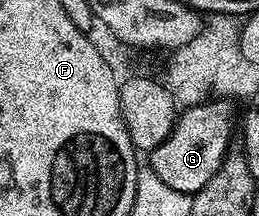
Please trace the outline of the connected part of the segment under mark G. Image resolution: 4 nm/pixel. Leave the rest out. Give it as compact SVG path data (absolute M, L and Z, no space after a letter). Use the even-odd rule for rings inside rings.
M212 99L186 108L176 118L170 134L147 153L148 168L153 169L167 187L192 195L219 171L223 159L231 151L229 140L233 137L233 109L228 104L230 102L225 99Z

